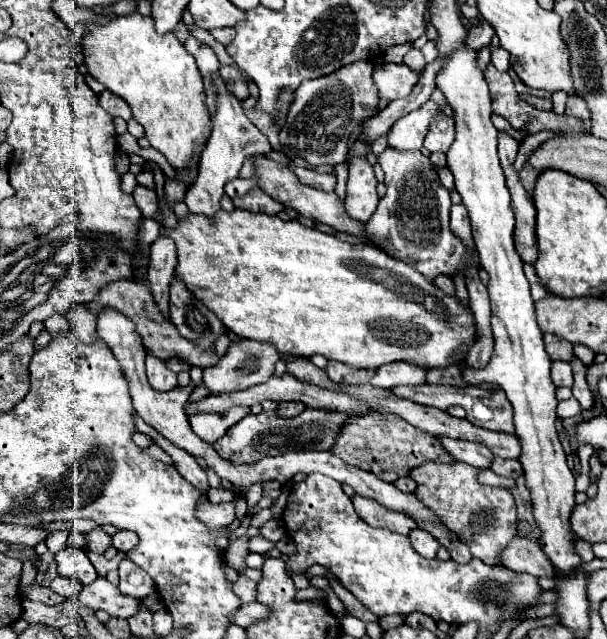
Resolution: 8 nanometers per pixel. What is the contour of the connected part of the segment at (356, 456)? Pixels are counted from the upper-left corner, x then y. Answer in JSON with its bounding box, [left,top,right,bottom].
[330,411,452,483]

